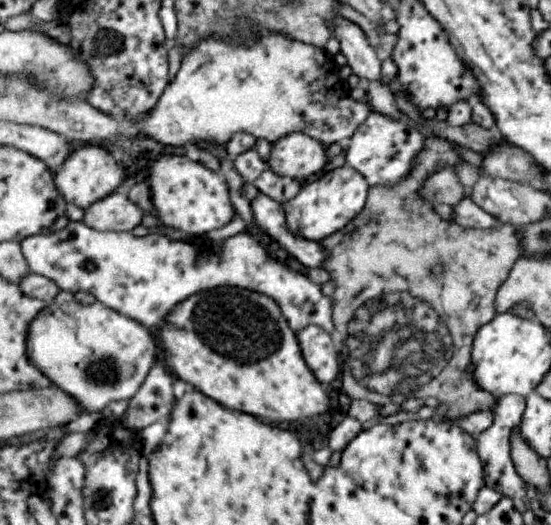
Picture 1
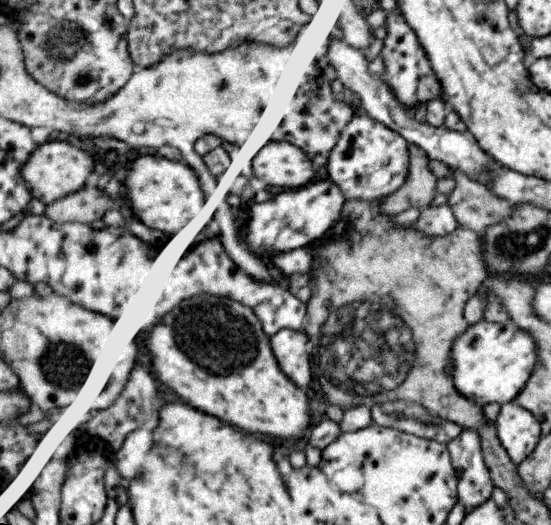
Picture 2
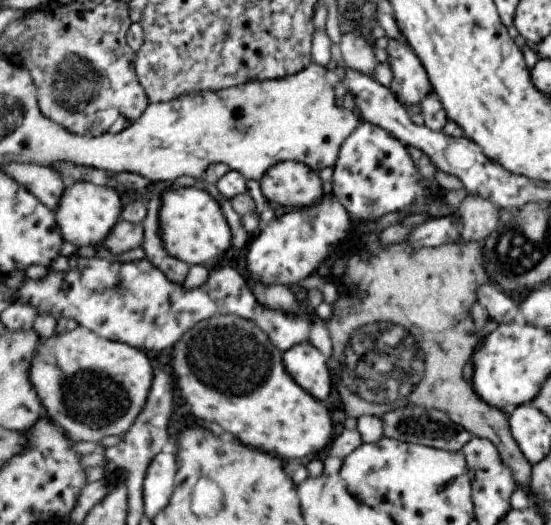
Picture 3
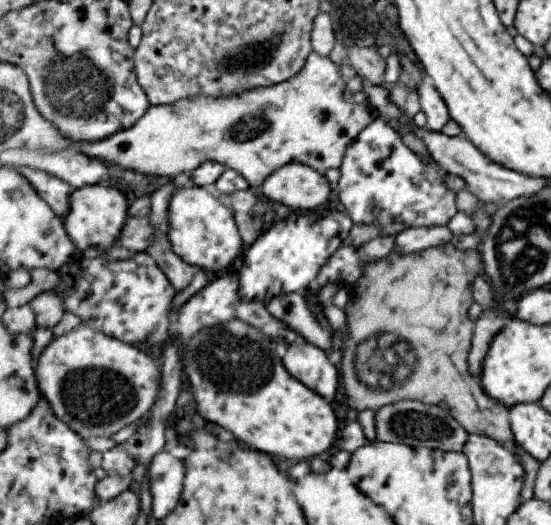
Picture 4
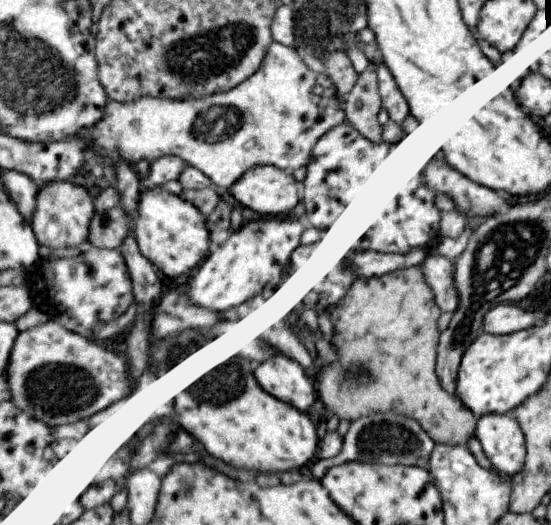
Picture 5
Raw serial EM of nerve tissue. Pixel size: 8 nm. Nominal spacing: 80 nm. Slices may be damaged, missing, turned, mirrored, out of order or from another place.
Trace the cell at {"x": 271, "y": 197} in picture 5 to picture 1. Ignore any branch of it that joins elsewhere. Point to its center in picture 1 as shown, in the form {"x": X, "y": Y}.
{"x": 297, "y": 155}

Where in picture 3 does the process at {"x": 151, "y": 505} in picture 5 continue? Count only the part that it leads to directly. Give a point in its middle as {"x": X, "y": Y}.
{"x": 158, "y": 484}

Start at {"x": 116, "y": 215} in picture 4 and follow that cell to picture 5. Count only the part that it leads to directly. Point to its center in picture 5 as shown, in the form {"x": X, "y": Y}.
{"x": 62, "y": 218}

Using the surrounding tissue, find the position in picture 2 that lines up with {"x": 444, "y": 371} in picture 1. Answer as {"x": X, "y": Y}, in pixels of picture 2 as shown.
{"x": 416, "y": 377}

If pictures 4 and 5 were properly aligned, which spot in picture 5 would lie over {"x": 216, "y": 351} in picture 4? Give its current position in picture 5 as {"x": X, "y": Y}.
{"x": 174, "y": 348}

